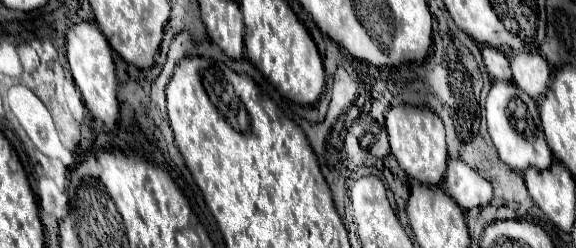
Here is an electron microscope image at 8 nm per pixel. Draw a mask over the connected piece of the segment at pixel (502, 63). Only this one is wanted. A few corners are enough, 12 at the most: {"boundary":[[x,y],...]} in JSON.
{"boundary":[[483,46],[483,62],[493,80],[511,80],[505,54]]}

